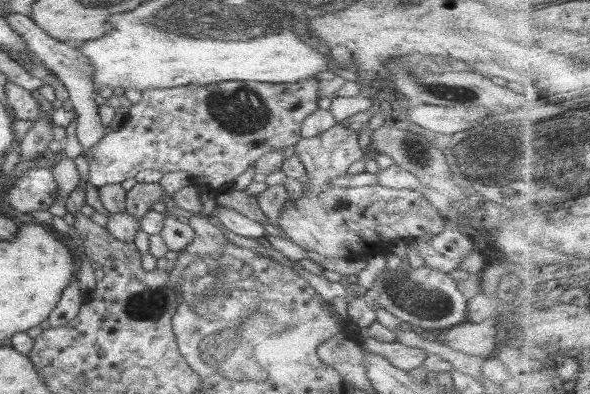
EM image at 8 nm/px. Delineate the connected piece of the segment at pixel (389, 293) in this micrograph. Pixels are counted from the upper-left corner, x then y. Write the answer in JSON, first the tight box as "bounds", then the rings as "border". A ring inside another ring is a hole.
{"bounds":[372,265,468,331],"border":[[[398,265],[392,272],[379,275],[375,280],[372,290],[379,297],[381,309],[391,312],[403,322],[420,326],[427,331],[449,329],[466,322],[468,300],[447,273],[433,270],[429,266],[407,267],[408,271],[405,272]]]}

